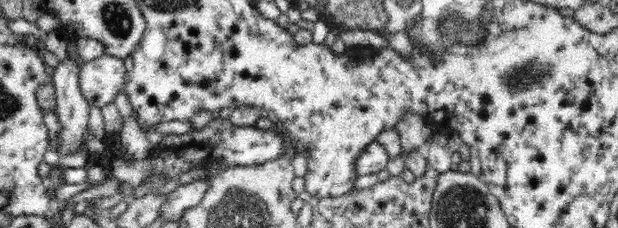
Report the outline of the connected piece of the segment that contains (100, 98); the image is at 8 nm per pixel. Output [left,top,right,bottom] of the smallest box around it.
[78,54,124,107]

